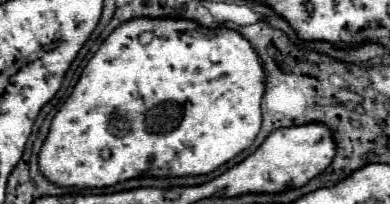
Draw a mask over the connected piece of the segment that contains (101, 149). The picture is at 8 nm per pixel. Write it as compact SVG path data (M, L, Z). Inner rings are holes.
M166 16L166 20L146 20L134 18L126 24L120 24L98 48L98 52L90 58L86 68L82 70L82 76L78 84L74 86L74 92L66 100L66 104L60 108L60 112L54 116L48 138L40 150L38 164L42 174L60 186L78 186L78 188L102 188L102 186L112 186L128 178L136 178L138 174L150 174L150 176L190 176L190 174L210 174L218 166L226 164L232 160L236 154L246 150L254 138L260 132L262 124L262 112L260 112L260 102L266 92L266 74L264 74L264 64L258 52L254 52L254 46L250 40L246 40L240 32L230 30L230 28L218 28L218 30L206 30L200 28L198 22L194 20L184 20L178 18L174 20L172 16ZM144 32L152 32L154 38L148 46L142 46L138 42L138 36Z

